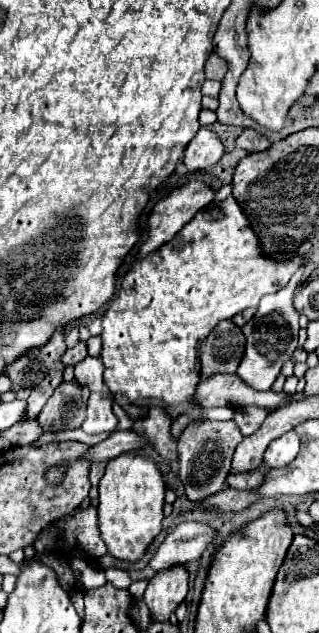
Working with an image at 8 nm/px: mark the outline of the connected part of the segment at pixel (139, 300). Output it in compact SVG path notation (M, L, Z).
M228 195L222 203L212 201L200 209L172 241L164 243L156 253L152 253L152 257L136 261L124 275L118 299L110 303L102 321L104 331L100 359L104 363L104 383L112 393L122 393L132 403L158 397L162 401L162 409L172 421L178 421L194 409L202 409L194 401L196 387L200 383L200 343L220 321L232 319L248 307L258 307L264 295L276 293L284 287L302 263L302 257L276 259L264 255L248 217L242 213L232 195Z

